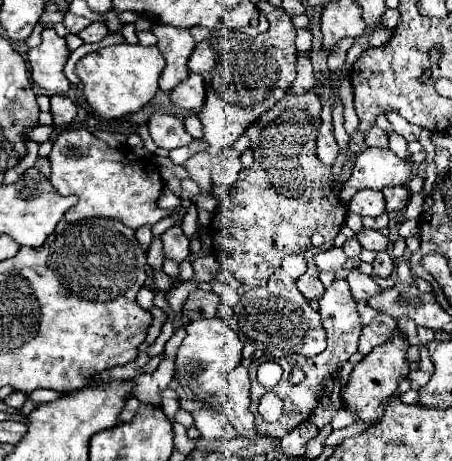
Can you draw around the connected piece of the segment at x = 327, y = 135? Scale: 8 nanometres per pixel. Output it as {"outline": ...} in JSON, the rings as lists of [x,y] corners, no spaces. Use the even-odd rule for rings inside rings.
{"outline":[[[329,97],[323,99],[323,125],[319,129],[319,139],[317,139],[317,157],[321,163],[325,165],[333,165],[335,159],[341,153],[341,147],[337,145],[335,137],[333,137],[333,125],[331,125],[331,101],[327,101]]]}

